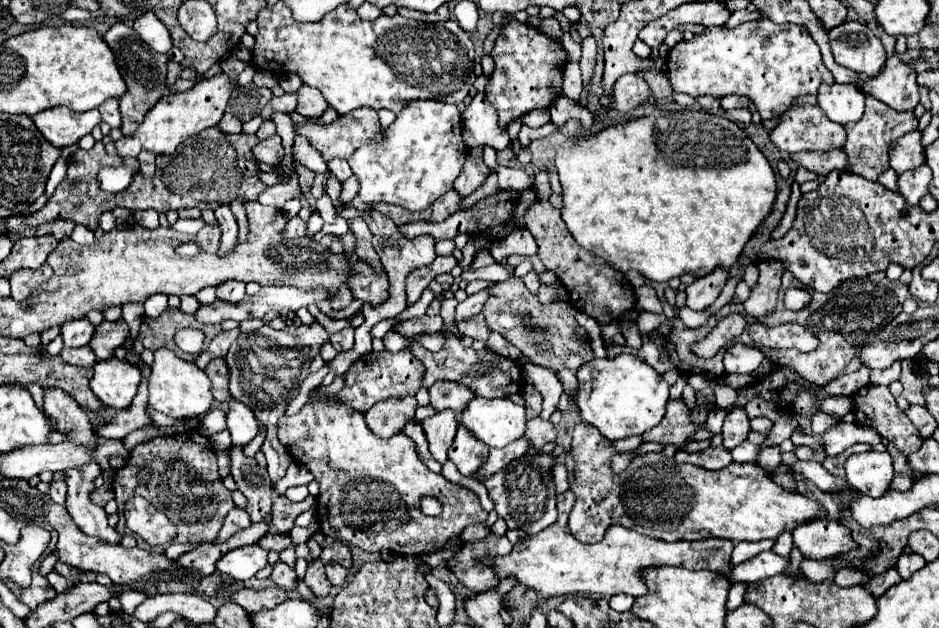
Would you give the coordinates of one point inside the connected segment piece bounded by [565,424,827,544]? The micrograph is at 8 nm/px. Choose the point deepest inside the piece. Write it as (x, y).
(656, 497)

